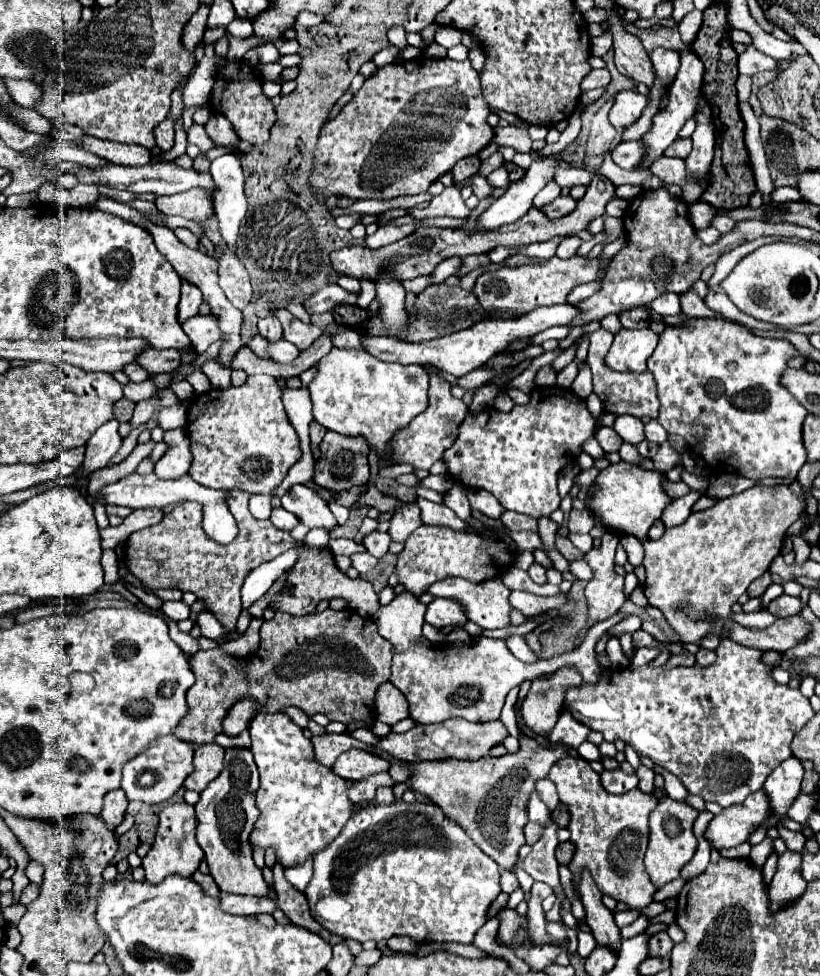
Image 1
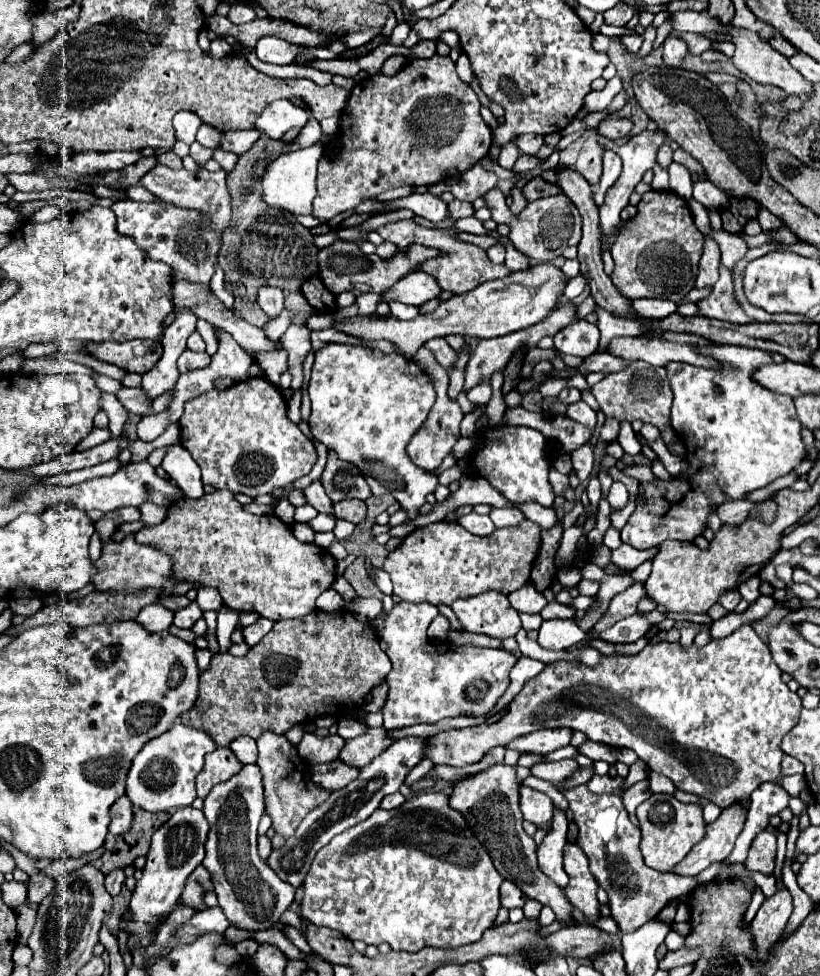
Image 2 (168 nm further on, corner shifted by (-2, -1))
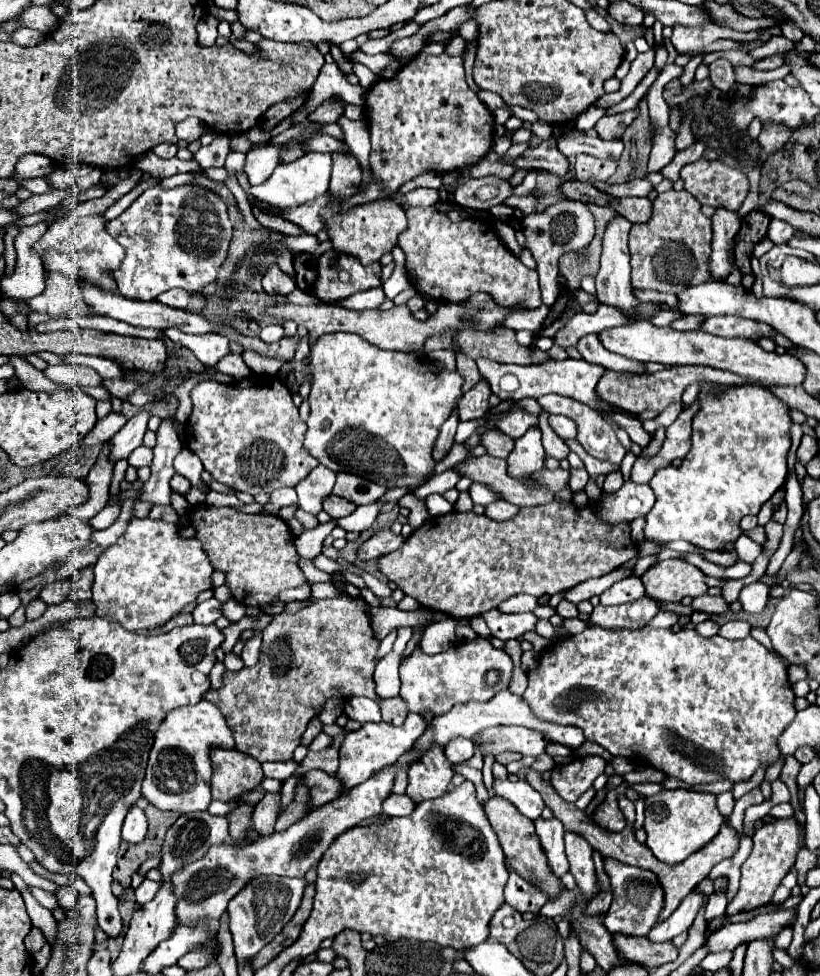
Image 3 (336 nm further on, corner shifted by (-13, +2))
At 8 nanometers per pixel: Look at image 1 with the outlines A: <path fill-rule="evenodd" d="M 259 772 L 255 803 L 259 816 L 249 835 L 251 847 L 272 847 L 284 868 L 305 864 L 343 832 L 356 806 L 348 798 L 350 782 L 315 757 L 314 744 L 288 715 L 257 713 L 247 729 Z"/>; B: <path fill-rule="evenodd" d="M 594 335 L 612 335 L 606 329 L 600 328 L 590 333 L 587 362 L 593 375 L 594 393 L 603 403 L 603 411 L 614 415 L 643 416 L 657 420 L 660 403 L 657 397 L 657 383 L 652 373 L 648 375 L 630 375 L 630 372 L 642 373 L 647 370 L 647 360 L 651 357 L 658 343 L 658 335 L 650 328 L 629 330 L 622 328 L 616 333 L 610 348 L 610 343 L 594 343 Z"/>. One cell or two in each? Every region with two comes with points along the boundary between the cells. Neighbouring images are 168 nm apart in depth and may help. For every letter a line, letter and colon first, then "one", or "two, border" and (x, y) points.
A: one
B: two, border (611, 348), (606, 353), (604, 361), (615, 370), (629, 372)

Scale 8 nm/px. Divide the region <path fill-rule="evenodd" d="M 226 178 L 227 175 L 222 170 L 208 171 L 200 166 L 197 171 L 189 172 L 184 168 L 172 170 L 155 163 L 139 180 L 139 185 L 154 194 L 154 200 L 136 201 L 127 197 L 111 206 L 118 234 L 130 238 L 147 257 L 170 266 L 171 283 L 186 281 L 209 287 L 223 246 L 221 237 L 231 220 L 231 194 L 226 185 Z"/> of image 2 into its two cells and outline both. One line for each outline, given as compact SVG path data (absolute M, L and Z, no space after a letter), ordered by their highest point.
M155 163L148 173L141 177L139 185L152 192L155 199L176 206L201 210L209 219L209 222L212 223L214 231L217 231L219 236L222 237L231 220L231 194L226 185L226 178L227 175L222 170L208 171L203 166L200 166L197 171L189 172L184 168L172 170L162 166L162 164Z
M129 197L115 202L111 209L115 215L115 225L116 229L118 229L118 234L130 238L131 241L135 242L135 246L138 246L143 253L147 254L147 257L170 266L171 283L186 281L195 285L209 287L210 279L215 273L214 266L218 262L218 255L221 253L223 242L219 233L214 231L212 223L209 222L209 219L201 210L176 206L160 199L136 201Z

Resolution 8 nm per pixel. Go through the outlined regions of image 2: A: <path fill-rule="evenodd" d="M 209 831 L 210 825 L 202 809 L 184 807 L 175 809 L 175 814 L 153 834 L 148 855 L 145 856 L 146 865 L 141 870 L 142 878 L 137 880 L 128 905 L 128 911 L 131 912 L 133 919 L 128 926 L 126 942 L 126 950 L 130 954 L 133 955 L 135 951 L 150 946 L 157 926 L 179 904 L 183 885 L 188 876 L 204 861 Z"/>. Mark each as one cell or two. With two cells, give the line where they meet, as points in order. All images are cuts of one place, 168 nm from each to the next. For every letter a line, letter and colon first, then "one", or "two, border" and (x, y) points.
A: one

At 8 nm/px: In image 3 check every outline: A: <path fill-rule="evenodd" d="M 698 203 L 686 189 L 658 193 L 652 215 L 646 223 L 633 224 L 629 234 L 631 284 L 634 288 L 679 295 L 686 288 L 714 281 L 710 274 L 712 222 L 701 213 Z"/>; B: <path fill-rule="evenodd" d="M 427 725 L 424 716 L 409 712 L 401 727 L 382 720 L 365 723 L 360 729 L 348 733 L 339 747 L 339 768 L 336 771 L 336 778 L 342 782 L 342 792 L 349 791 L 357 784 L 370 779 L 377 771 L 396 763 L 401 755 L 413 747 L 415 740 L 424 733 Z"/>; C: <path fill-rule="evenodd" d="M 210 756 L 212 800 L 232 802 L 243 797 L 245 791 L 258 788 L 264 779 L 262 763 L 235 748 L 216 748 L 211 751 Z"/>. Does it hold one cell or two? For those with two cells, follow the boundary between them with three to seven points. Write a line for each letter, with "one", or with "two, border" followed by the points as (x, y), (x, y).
A: one
B: one
C: one

